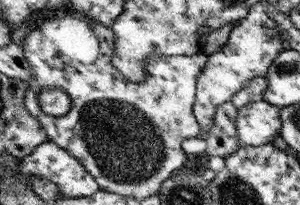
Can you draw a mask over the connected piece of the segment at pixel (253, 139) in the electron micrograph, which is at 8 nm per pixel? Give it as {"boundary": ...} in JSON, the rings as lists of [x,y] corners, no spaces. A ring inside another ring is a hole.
{"boundary":[[[262,100],[248,103],[237,112],[235,126],[242,145],[262,146],[279,135],[282,120],[277,106]]]}

